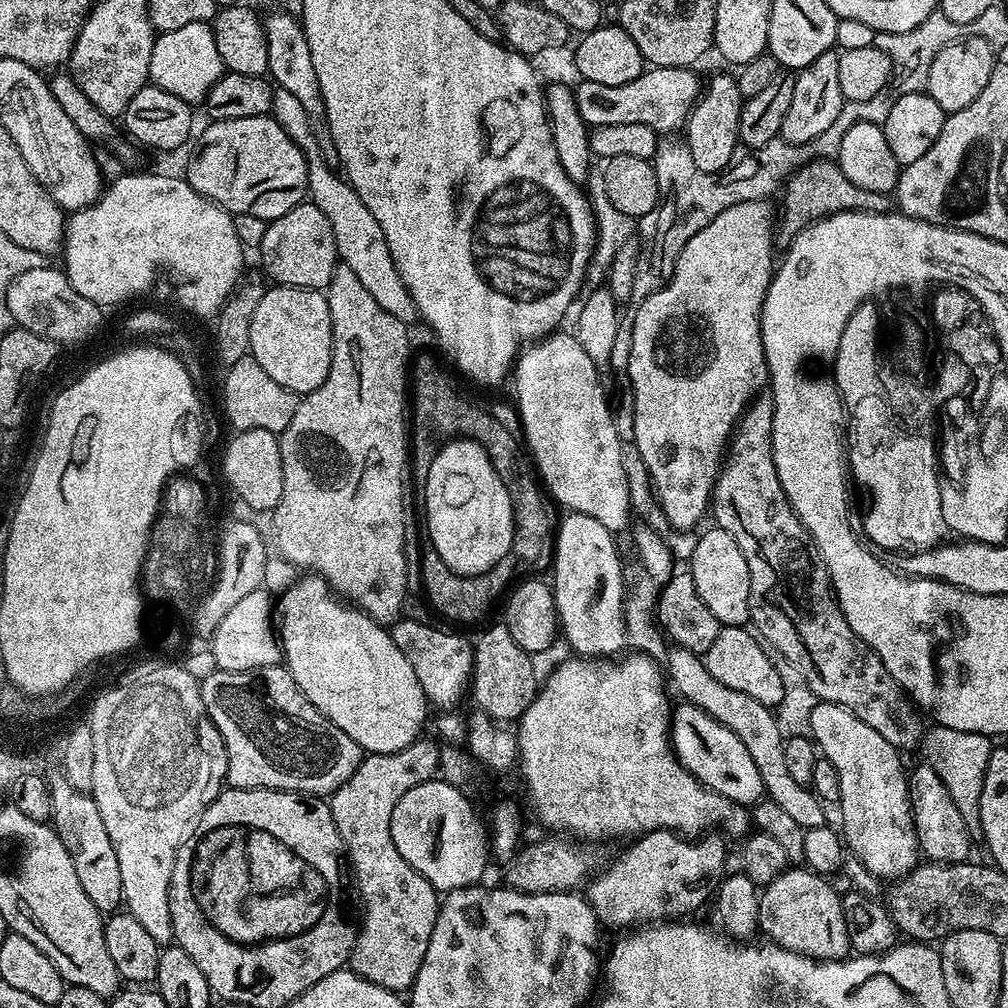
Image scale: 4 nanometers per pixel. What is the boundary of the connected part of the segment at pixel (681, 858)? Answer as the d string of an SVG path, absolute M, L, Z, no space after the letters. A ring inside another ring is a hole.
M666 830L635 837L611 870L599 873L587 883L586 899L592 913L603 927L605 924L608 928L620 928L616 930L691 917L691 912L713 899L726 875L724 843L718 834L704 834L695 840Z

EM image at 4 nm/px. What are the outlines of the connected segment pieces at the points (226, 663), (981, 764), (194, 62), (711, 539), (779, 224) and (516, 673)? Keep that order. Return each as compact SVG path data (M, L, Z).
M258 587L246 594L246 598L240 599L231 608L230 614L226 614L222 622L218 622L218 630L210 637L210 650L219 671L245 672L281 663L282 649L274 627L274 600L264 591L263 587Z
M935 725L925 731L921 741L921 751L925 761L931 766L939 778L942 779L946 790L954 800L954 806L961 811L966 825L969 841L980 844L984 841L984 831L981 820L982 782L985 781L986 766L993 745L987 736L974 734L972 731L951 730L950 727Z
M190 22L190 26L157 35L150 54L148 79L155 87L166 90L166 94L174 94L174 98L182 98L182 102L196 106L208 97L208 91L225 71L222 54L218 54L218 42L214 42L211 23Z
M709 526L696 540L692 548L692 565L690 571L694 578L694 590L698 590L698 598L706 602L706 610L714 614L721 626L739 628L747 625L752 619L750 614L750 566L746 566L746 554L742 554L738 542L734 542L731 534L715 526Z
M817 159L799 167L788 176L782 190L783 207L778 210L773 233L773 245L780 250L787 250L793 237L822 217L854 211L884 213L892 208L892 200L887 193L862 190L860 186L855 186L833 159Z
M496 622L480 637L475 637L472 653L472 679L470 696L476 699L475 707L497 722L516 722L536 697L538 682L531 670L530 654L514 642L510 630L502 622Z

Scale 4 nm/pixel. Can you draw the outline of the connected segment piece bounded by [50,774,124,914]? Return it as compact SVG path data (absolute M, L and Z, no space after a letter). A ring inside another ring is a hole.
M63 774L51 777L52 818L58 838L62 838L62 846L72 856L74 871L82 881L82 890L94 902L96 909L102 914L112 914L121 907L122 874L118 871L118 854L114 854L114 842L110 842L110 834L106 834L106 822L102 822L102 814L98 814L98 806L88 792L79 792Z

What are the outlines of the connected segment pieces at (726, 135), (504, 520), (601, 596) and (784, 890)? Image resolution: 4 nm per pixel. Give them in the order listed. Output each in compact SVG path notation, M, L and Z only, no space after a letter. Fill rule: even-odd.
M716 76L703 85L700 97L692 105L686 125L686 143L690 158L694 158L698 170L721 172L732 160L740 144L740 109L742 97L736 85L736 76Z
M452 438L437 451L436 457L430 462L429 477L426 478L422 495L424 495L424 520L428 523L427 543L432 544L434 550L438 550L438 558L442 558L442 562L446 562L446 566L450 566L450 570L454 570L463 576L480 575L496 567L499 559L507 552L512 551L512 527L514 526L514 518L512 517L512 503L510 502L508 485L502 482L502 478L496 473L494 466L490 462L486 450L476 440Z
M569 511L565 516L556 529L556 550L550 565L559 631L577 657L619 657L628 643L628 627L624 621L625 565L616 553L617 537L584 513Z
M789 866L778 878L763 885L756 919L759 931L765 932L771 943L812 960L842 960L849 955L852 943L846 928L846 918L840 905L841 895L835 893L829 881L807 866Z

